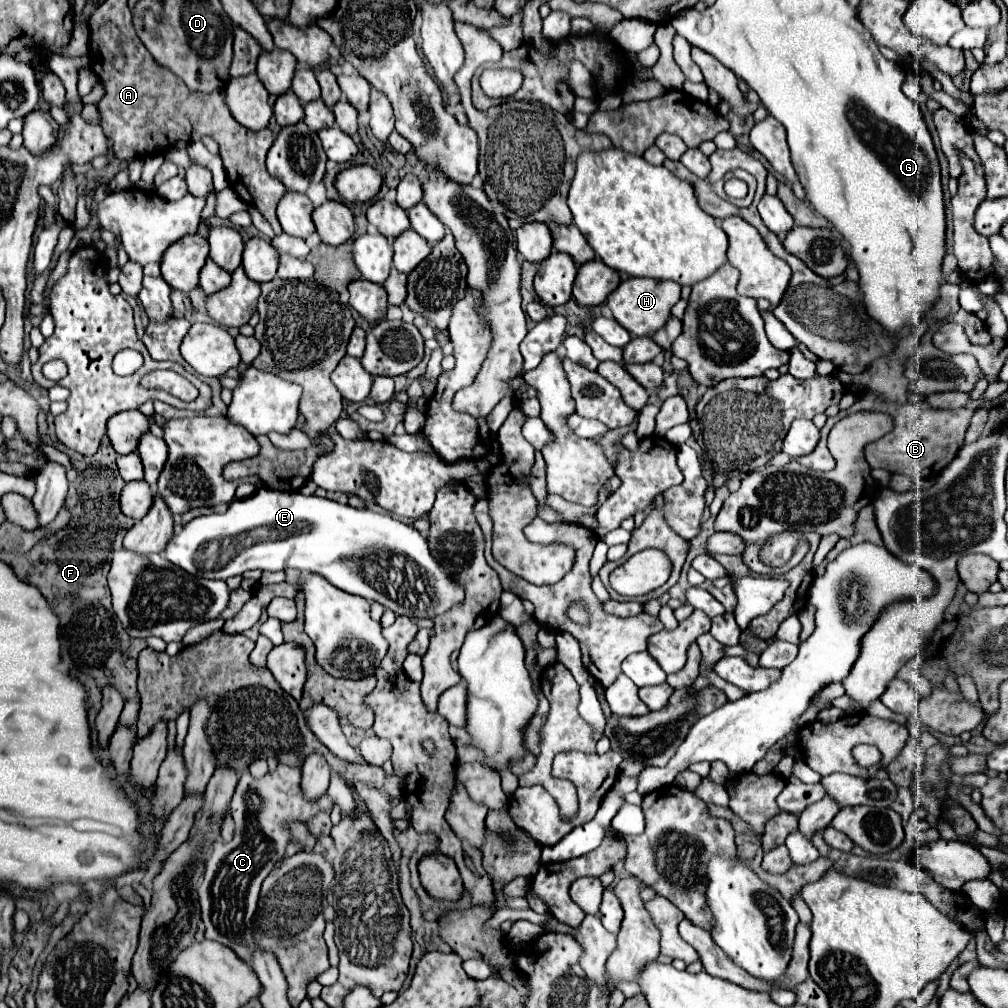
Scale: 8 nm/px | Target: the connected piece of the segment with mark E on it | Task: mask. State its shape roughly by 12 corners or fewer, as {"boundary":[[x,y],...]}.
{"boundary":[[268,490],[194,518],[194,576],[314,572],[396,616],[464,586],[390,514]]}

